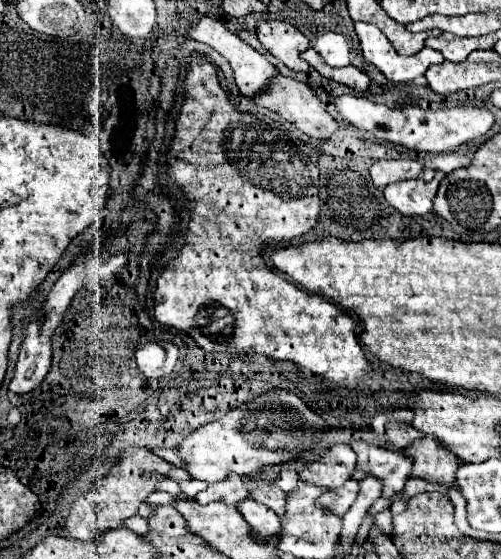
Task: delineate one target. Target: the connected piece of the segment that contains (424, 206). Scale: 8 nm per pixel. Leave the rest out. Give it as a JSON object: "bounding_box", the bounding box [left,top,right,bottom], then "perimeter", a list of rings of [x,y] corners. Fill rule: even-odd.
{"bounding_box":[385,171,444,215],"perimeter":[[[437,171],[435,179],[429,183],[423,179],[391,183],[391,187],[385,187],[385,199],[403,215],[425,215],[433,207],[433,197],[444,176],[444,173]]]}

